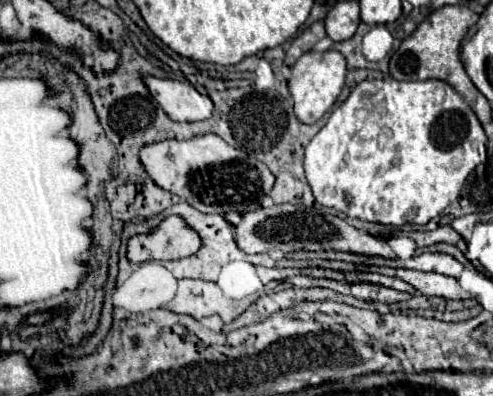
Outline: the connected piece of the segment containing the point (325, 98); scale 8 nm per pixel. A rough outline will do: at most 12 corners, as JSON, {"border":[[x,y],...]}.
{"border":[[340,51],[304,53],[288,89],[302,123],[316,123],[346,79]]}

